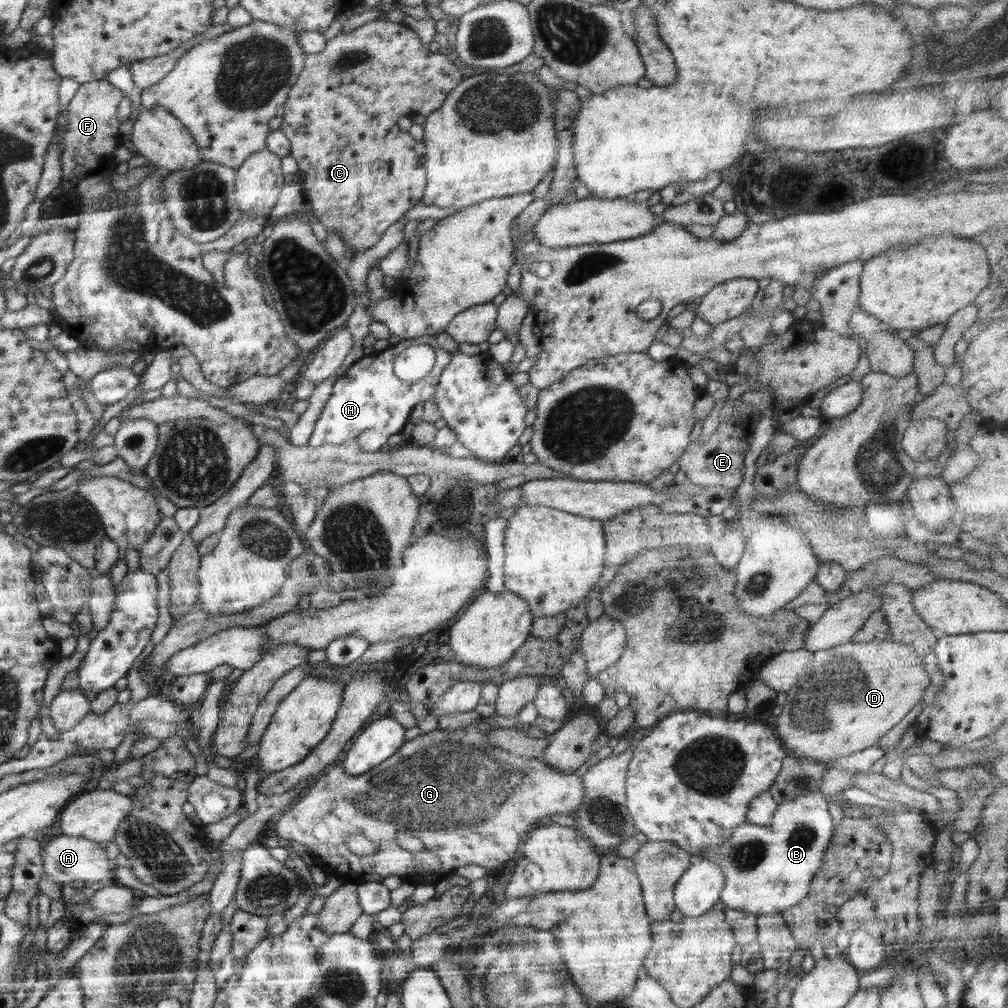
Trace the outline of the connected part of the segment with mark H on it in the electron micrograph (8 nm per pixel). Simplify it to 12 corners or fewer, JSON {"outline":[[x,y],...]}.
{"outline":[[407,340],[363,357],[336,379],[310,446],[357,440],[379,451],[426,382],[392,374]]}

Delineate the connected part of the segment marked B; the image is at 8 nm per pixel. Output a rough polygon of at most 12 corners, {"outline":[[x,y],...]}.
{"outline":[[820,790],[696,855],[719,900],[757,916],[802,902],[832,839]]}

